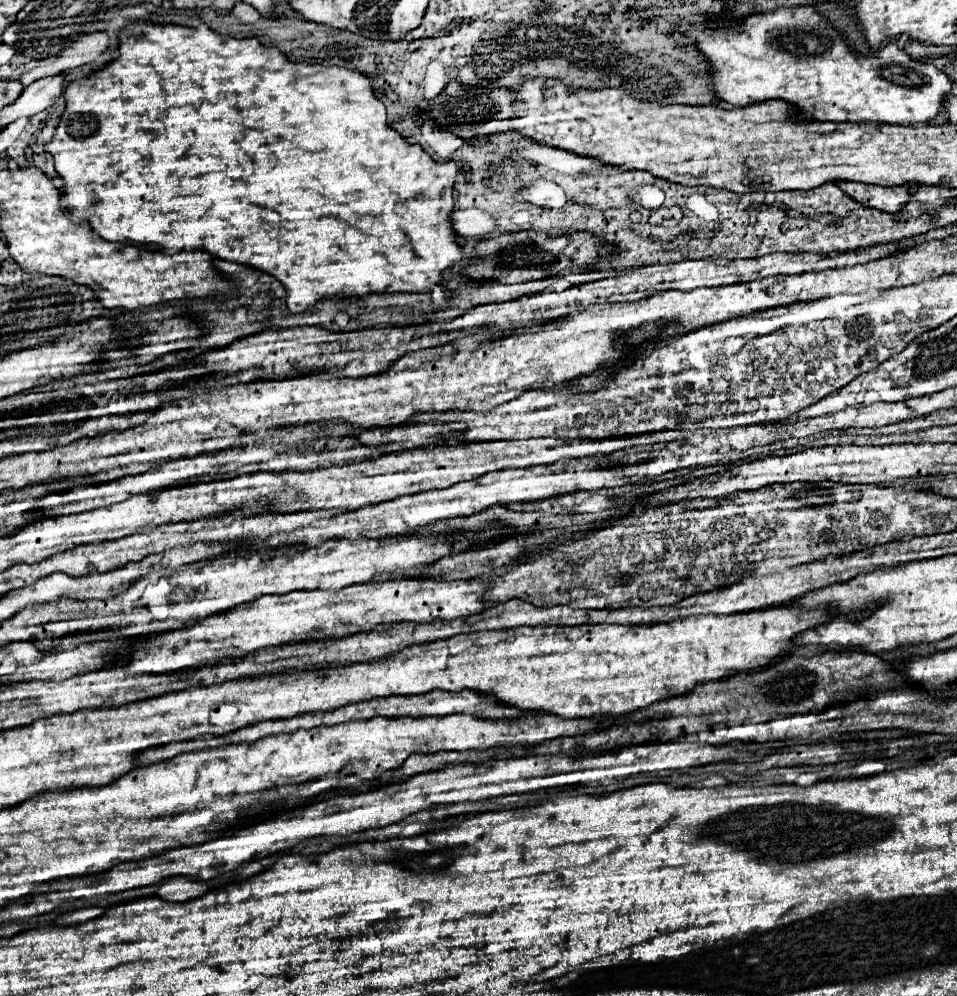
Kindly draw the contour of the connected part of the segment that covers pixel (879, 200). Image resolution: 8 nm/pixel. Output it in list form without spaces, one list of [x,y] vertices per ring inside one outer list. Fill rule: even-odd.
[[[837,181],[837,187],[847,193],[851,199],[863,203],[865,207],[879,209],[883,213],[899,213],[905,209],[911,197],[911,187],[879,187],[879,185],[863,185],[851,181]]]

